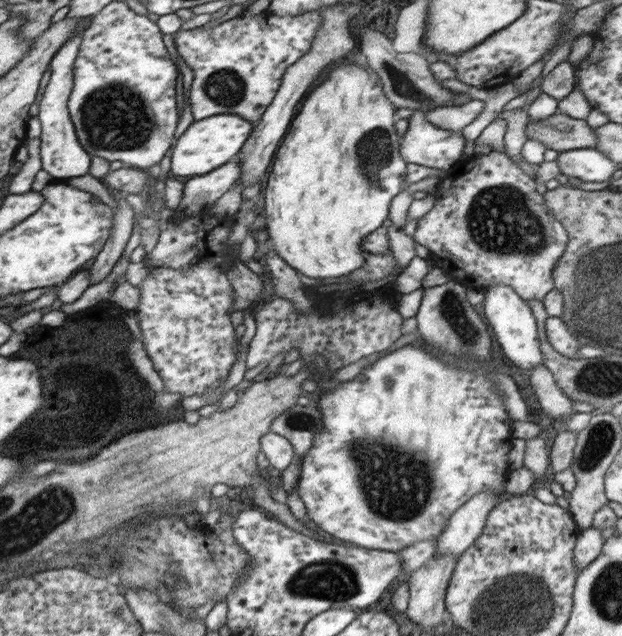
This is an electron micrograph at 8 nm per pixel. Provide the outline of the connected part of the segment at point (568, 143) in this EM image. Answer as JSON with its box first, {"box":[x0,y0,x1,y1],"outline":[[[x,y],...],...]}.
{"box":[525,113,596,150],"outline":[[[555,113],[541,120],[529,119],[525,127],[529,140],[542,142],[546,148],[566,150],[591,147],[596,145],[596,134],[584,120],[571,118],[565,114]]]}

